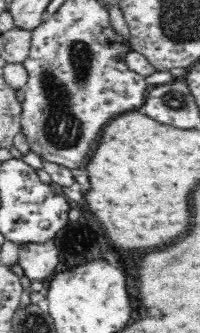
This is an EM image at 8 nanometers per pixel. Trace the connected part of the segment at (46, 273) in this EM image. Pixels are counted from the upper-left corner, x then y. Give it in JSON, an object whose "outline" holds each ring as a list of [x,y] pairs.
{"outline":[[[53,240],[41,244],[21,244],[17,259],[30,280],[47,283],[59,264],[59,251]]]}

